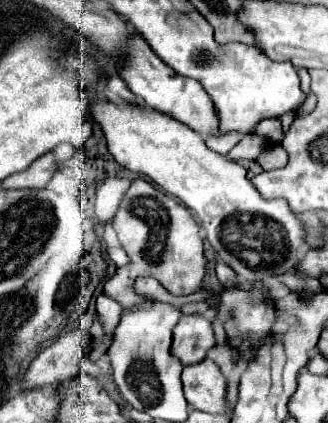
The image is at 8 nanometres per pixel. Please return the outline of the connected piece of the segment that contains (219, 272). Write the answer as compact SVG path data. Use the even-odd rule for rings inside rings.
M216 260L215 271L221 285L229 284L232 287L235 287L236 274L228 265Z

